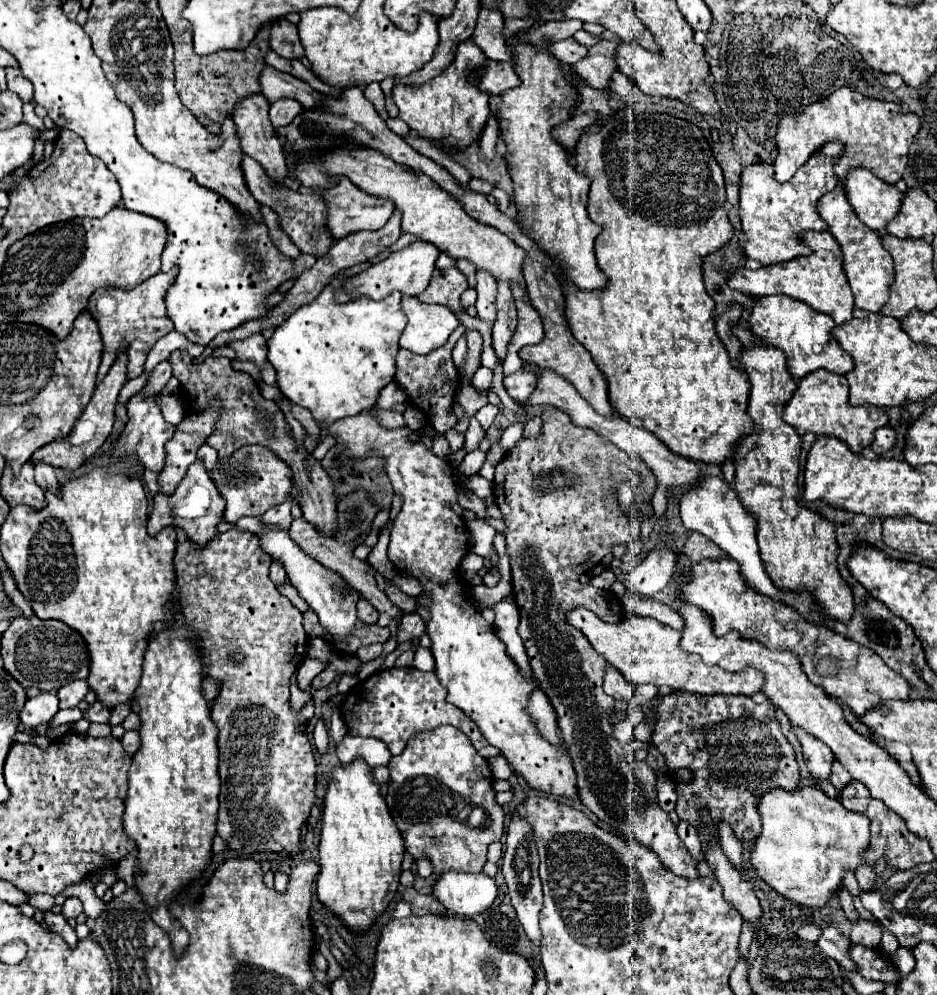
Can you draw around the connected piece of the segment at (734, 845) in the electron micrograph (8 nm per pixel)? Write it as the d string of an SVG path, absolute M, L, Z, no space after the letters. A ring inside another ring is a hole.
M720 822L720 824L718 824L718 834L720 834L722 850L724 850L724 854L728 856L728 860L732 860L734 866L744 874L744 878L748 878L748 882L752 882L750 876L746 874L746 870L742 868L742 844L740 844L740 840L734 836L730 824L728 824L728 822Z

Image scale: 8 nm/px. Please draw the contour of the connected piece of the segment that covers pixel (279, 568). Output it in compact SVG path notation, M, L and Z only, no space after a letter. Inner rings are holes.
M278 560L272 562L272 566L270 566L270 578L272 578L272 582L274 582L276 586L286 582L286 570L284 570L282 562L278 562Z

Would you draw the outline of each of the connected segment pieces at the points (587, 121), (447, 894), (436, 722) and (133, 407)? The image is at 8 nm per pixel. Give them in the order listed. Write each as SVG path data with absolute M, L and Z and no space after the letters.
M594 114L574 116L572 120L568 120L568 122L564 122L564 124L560 124L560 126L554 128L554 138L556 138L562 146L572 148L572 146L578 144L578 140L580 140L582 134L584 134L584 130L592 128L592 126L596 124L596 120L598 120L598 116L594 116Z
M448 870L432 886L432 896L458 916L474 916L484 912L498 896L494 878L480 874L466 874Z
M384 668L364 680L364 690L352 690L340 704L342 720L350 736L370 736L382 740L392 756L400 754L406 742L420 730L432 730L442 724L452 724L472 740L476 752L484 758L498 756L500 752L486 742L478 726L456 706L446 702L446 688L440 684L434 672L422 672L416 668Z
M136 394L128 400L128 418L130 420L128 420L124 432L120 434L116 446L112 448L112 458L116 460L122 456L130 456L142 468L148 468L152 472L160 472L164 466L164 458L166 458L164 444L168 438L172 438L174 426L162 418L162 412L160 412L158 404L154 402L154 398L144 398L142 394Z

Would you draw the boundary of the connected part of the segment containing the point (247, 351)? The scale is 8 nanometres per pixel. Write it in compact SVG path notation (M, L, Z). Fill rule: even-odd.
M254 334L244 340L230 342L230 348L238 352L236 360L248 360L248 362L254 362L256 366L266 364L266 340L262 334ZM256 358L260 358L260 362L256 362Z

